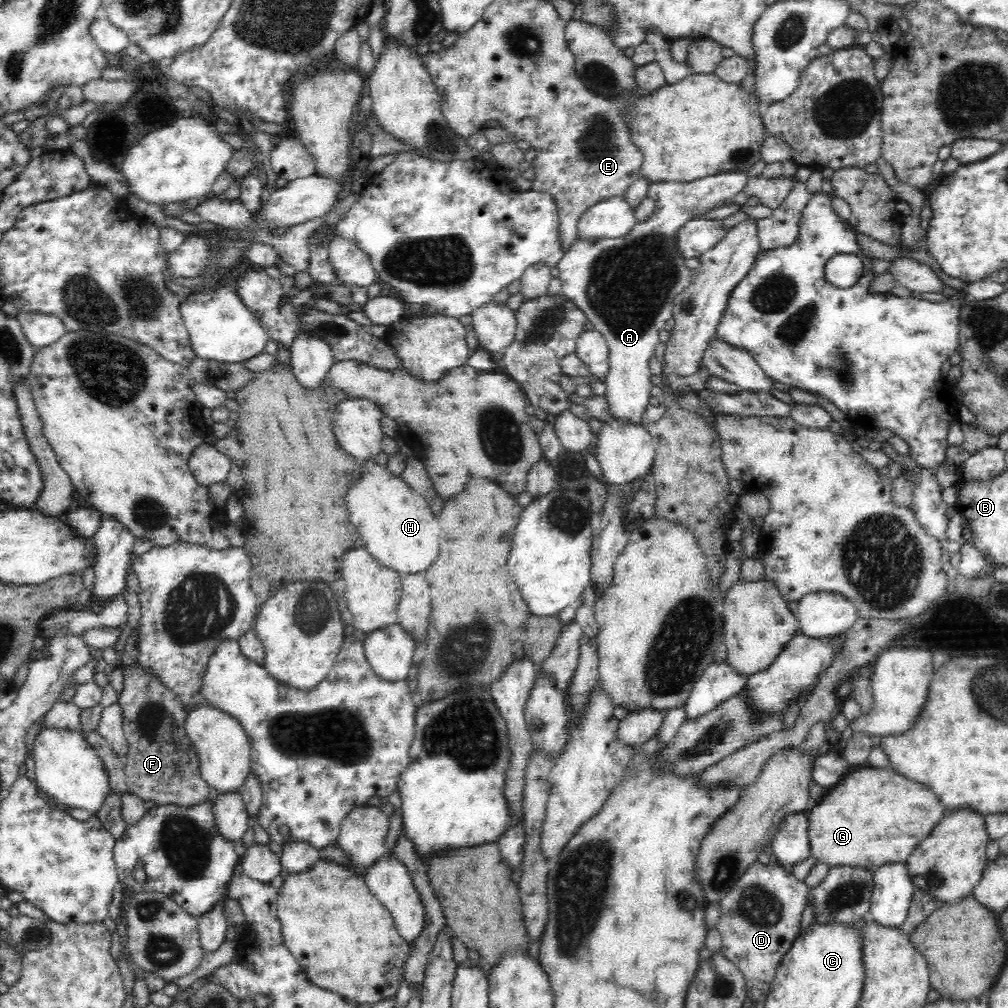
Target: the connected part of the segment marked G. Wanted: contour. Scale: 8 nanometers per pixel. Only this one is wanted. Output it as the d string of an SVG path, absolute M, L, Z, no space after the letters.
M866 765L848 774L828 796L820 800L814 810L806 812L810 856L816 857L816 862L826 863L829 868L853 865L878 870L884 864L905 862L916 846L930 836L936 824L948 813L936 793L918 782L912 782L889 767L880 769Z

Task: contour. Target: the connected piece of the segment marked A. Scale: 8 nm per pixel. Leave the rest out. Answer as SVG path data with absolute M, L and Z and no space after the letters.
M732 170L730 172L716 173L710 176L705 176L700 180L694 180L688 183L652 183L648 189L648 197L650 197L655 204L655 208L648 219L644 222L637 222L626 236L621 236L620 238L580 238L579 236L572 243L572 246L568 248L568 251L564 253L564 256L559 260L557 268L559 270L559 279L561 282L560 294L566 299L566 302L575 304L580 310L585 314L585 317L589 322L594 325L594 329L601 333L601 336L605 338L605 343L607 344L609 350L609 371L605 375L604 384L606 384L606 391L603 397L608 403L609 416L606 418L607 422L620 422L620 423L630 423L630 424L642 424L645 425L647 420L644 419L644 411L648 406L648 400L651 397L651 388L653 387L650 382L652 378L652 373L650 367L648 367L648 361L654 355L654 349L656 345L661 342L659 339L660 330L665 328L666 322L673 317L673 300L674 297L682 292L684 287L690 284L692 269L686 267L682 255L675 249L675 236L678 229L686 224L689 220L696 218L696 216L701 216L704 212L714 210L720 205L723 206L724 203L733 200L734 197L742 192L747 184L747 174L744 171Z

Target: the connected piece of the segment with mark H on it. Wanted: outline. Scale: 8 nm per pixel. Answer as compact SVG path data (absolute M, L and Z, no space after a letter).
M374 460L362 462L362 476L348 488L350 523L359 535L359 545L385 567L400 576L421 574L434 565L440 554L440 524L432 514L430 503L401 476L393 475Z

